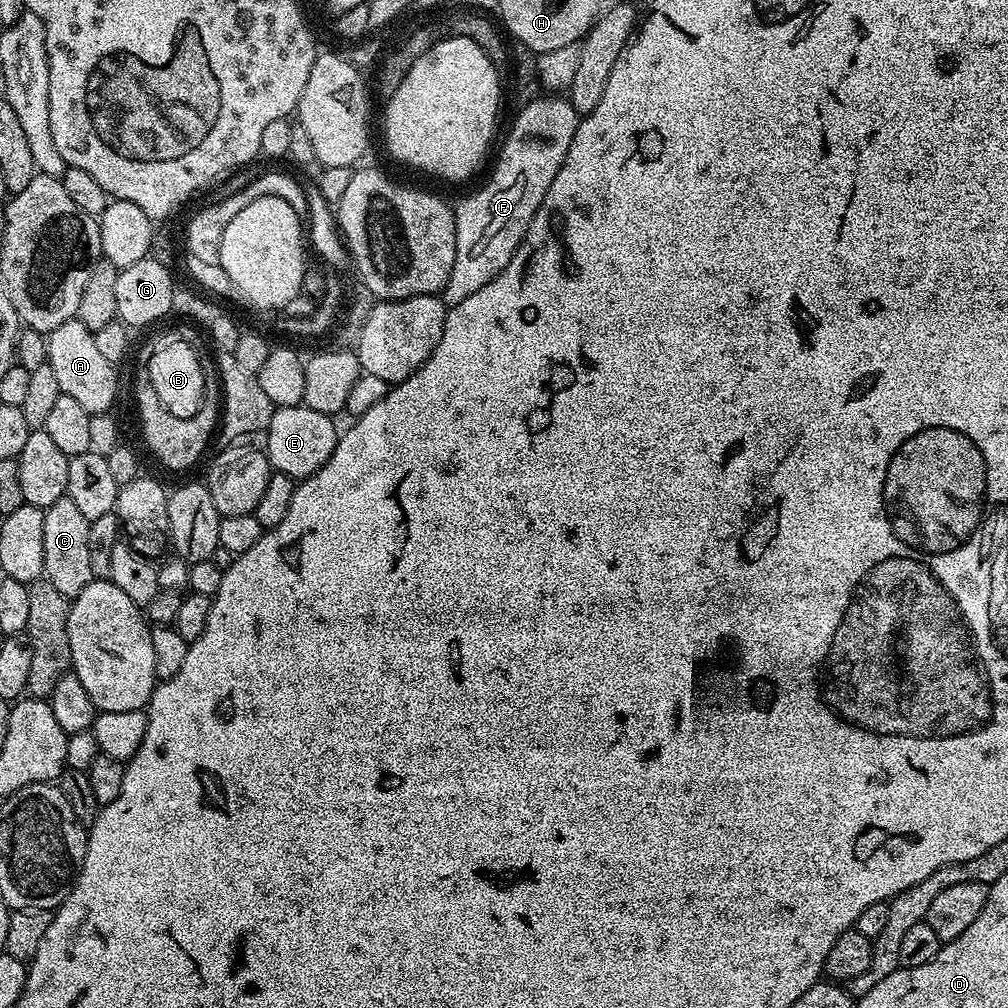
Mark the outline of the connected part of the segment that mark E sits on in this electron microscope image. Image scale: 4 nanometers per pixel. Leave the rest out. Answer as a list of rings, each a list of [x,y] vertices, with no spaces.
[[[303,404],[289,408],[276,408],[267,426],[268,439],[265,453],[273,472],[281,472],[291,480],[305,480],[314,476],[334,454],[334,446],[338,439],[337,421],[333,417],[322,414],[318,410],[305,408]]]

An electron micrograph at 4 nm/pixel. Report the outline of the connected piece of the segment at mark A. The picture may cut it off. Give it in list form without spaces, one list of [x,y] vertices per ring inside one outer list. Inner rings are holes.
[[[81,320],[62,322],[53,332],[47,333],[48,362],[58,378],[58,386],[63,395],[75,398],[87,412],[108,412],[116,400],[117,365],[106,362],[106,357],[94,343],[93,329],[87,328]]]

